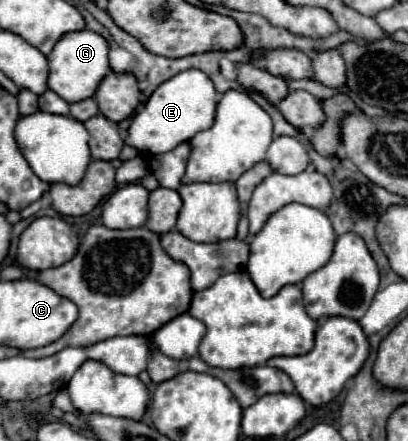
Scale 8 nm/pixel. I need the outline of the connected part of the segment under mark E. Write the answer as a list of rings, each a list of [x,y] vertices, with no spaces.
[[[199,69],[181,71],[175,77],[161,83],[151,93],[143,109],[131,117],[125,143],[135,147],[143,155],[167,153],[175,149],[179,143],[189,141],[195,133],[211,127],[211,121],[215,119],[215,105],[217,105],[217,91],[211,79]]]

